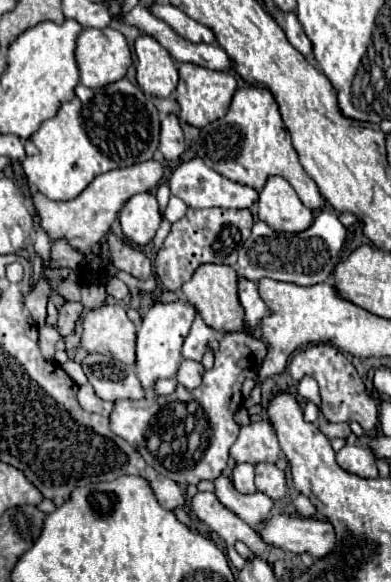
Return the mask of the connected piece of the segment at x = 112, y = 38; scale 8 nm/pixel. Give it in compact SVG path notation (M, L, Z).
M103 27L103 29L83 29L83 33L77 39L77 63L81 83L85 87L105 87L123 79L133 61L125 37L111 27Z

